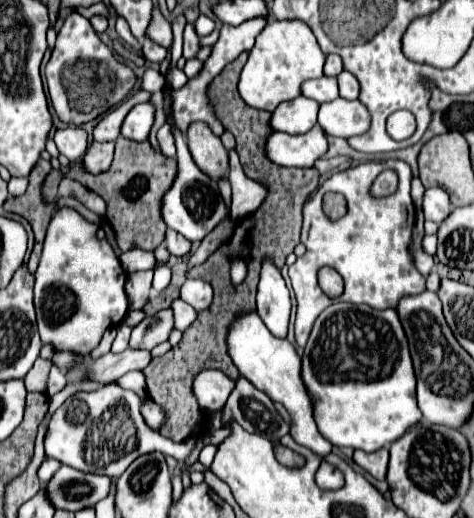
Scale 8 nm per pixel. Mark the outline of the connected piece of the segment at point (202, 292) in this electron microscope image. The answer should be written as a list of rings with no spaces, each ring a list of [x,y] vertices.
[[[186,279],[180,287],[180,299],[192,305],[196,311],[202,311],[212,301],[212,287],[200,279]]]

